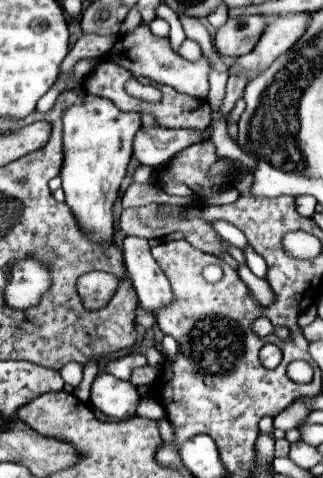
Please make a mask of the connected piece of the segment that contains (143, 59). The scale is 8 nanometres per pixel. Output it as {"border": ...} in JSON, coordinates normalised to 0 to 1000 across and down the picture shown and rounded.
{"border":[[[452,48],[427,52],[415,65],[402,69],[384,69],[365,77],[365,90],[359,98],[372,98],[372,111],[384,123],[409,128],[427,136],[427,157],[421,161],[458,161],[464,169],[477,174],[502,174],[502,178],[526,178],[539,182],[545,190],[570,195],[570,199],[588,199],[588,203],[619,203],[619,207],[638,207],[644,199],[644,144],[650,144],[650,132],[638,119],[625,119],[619,128],[594,132],[594,128],[576,128],[576,123],[557,123],[557,115],[545,115],[533,103],[526,103],[526,86],[520,82],[495,82],[495,77],[477,77],[458,61]]]}

